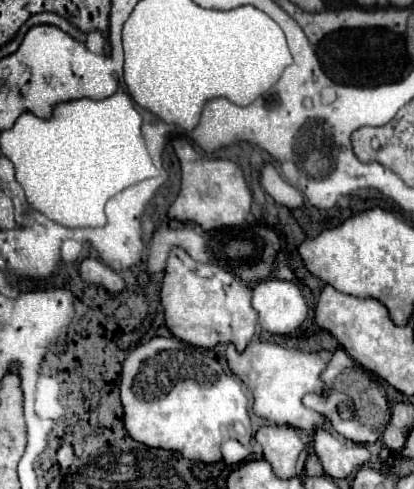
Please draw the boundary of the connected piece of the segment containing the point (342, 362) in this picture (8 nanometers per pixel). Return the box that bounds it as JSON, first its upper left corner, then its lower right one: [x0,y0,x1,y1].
[320,347,355,385]

